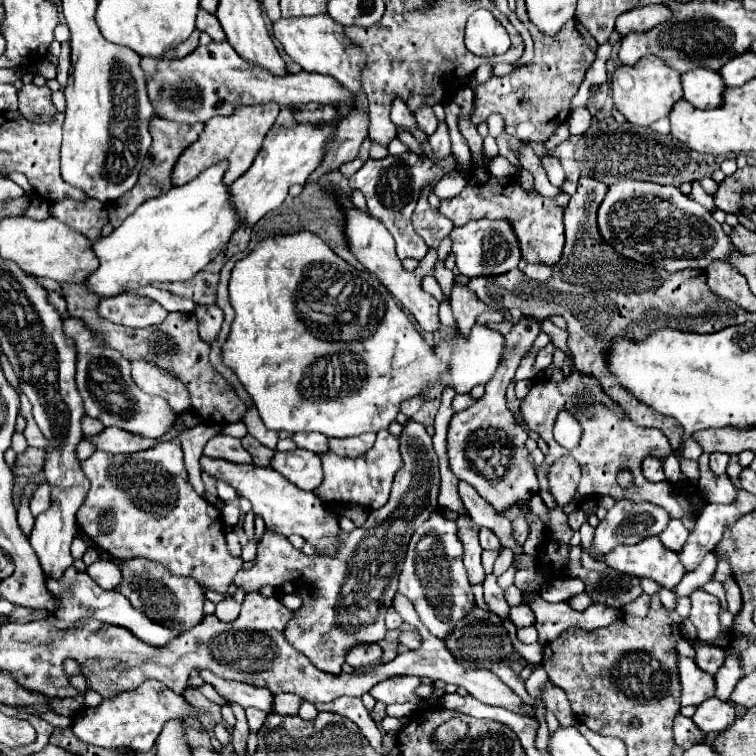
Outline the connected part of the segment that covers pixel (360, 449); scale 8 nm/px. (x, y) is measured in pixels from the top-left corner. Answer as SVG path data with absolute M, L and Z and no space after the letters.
M364 433L348 439L330 439L330 451L340 457L360 457L374 445L376 433Z

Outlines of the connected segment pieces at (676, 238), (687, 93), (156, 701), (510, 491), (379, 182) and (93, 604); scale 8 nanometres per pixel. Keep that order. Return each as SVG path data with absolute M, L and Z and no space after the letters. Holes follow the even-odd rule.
M622 179L622 181L610 185L610 189L598 209L598 227L600 227L602 237L624 257L654 265L654 267L662 267L670 273L680 271L680 269L706 269L716 259L728 261L728 253L734 249L730 243L730 237L724 235L720 223L702 205L698 205L694 199L682 195L678 187L656 185L656 183L648 183L648 181Z
M692 69L692 73L682 75L684 99L698 109L716 109L724 103L726 85L718 71Z
M146 681L134 691L126 691L116 695L114 699L104 699L96 709L84 709L74 717L72 731L86 743L116 749L116 747L130 747L134 751L150 751L154 741L160 735L160 729L170 719L186 721L188 717L198 717L198 709L194 709L182 695L174 693L160 681Z
M520 321L514 329L504 337L512 353L500 361L500 369L496 377L488 381L488 389L476 405L456 413L450 421L448 429L448 457L454 475L466 483L470 483L480 497L484 497L496 511L506 511L512 505L526 503L532 495L538 493L538 479L534 473L534 465L528 459L528 449L524 441L528 433L516 425L512 413L506 407L506 387L514 377L524 351L528 351L540 333L540 321Z
M404 153L400 157L388 155L380 161L368 159L364 163L364 167L350 177L350 189L352 191L358 189L364 193L368 213L372 217L378 217L378 221L382 221L382 225L392 233L392 237L396 241L396 255L400 259L406 259L406 257L422 259L428 253L428 247L424 245L422 237L412 229L410 217L420 199L422 187L426 183L436 185L444 175L446 175L446 171L436 167L428 157L418 157L416 153ZM368 163L370 163L370 167L368 167Z
M68 567L66 573L56 579L56 581L48 581L46 583L48 589L60 599L60 609L56 611L56 617L58 619L64 619L64 621L78 621L82 617L88 617L88 619L96 619L104 625L116 625L116 627L124 627L128 629L134 637L138 637L140 641L152 645L152 647L164 647L168 645L172 639L176 639L180 633L176 633L174 629L168 629L166 625L160 625L158 621L152 621L150 617L146 617L144 613L140 613L138 609L134 609L130 605L130 601L118 593L118 591L106 591L102 589L100 585L96 585L86 573L80 573L76 571L74 567Z

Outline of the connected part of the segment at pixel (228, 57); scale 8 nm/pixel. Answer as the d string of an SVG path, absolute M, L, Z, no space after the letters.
M228 41L210 45L200 45L196 51L182 59L166 59L166 57L142 57L140 67L146 75L148 97L154 105L154 113L168 121L176 123L206 123L216 115L232 115L236 107L256 105L256 103L278 103L282 107L290 103L330 103L340 105L340 101L348 101L350 93L344 89L334 77L320 73L286 73L284 77L272 77L266 69L258 65L248 65Z

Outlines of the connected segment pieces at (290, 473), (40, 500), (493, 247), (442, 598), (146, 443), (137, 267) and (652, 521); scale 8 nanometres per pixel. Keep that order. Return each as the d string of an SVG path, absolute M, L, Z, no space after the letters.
M296 449L288 453L276 451L270 467L304 491L314 491L316 487L320 487L320 481L324 481L320 457L306 449Z
M42 483L42 485L36 489L36 493L34 493L32 501L30 501L32 515L34 515L34 517L40 515L44 509L48 509L48 505L50 505L50 487L48 487L46 483Z
M478 219L478 221L470 221L462 227L454 227L450 233L450 239L452 239L450 253L454 253L454 257L456 257L456 267L468 279L494 277L494 275L508 273L510 269L518 267L518 263L522 259L516 235L514 235L512 227L508 225L508 221L502 221L502 219L500 221Z
M432 513L432 517L412 535L404 567L400 571L398 591L412 599L422 623L442 641L452 635L454 625L474 609L474 595L462 565L462 553L464 549L456 535L456 523L440 513Z
M108 427L100 435L90 437L90 439L96 443L98 449L106 453L136 453L136 451L150 449L152 445L158 443L156 439L140 437L140 435L134 435L124 429L116 429L116 427Z
M228 163L212 165L204 173L200 173L196 179L188 181L186 185L172 187L168 193L148 199L118 229L114 229L112 235L98 239L94 243L94 253L100 259L100 267L88 277L86 287L94 291L98 297L114 297L124 291L130 293L138 287L158 283L158 281L160 283L188 281L198 271L202 271L212 259L216 259L218 253L224 251L230 237L240 225L240 217L230 201L230 191L222 181L226 169L228 169Z
M616 501L616 505L606 513L606 517L596 527L596 535L592 541L592 557L600 561L604 555L608 555L616 545L636 545L646 537L660 535L666 525L670 523L668 513L652 503L634 503L634 501Z

